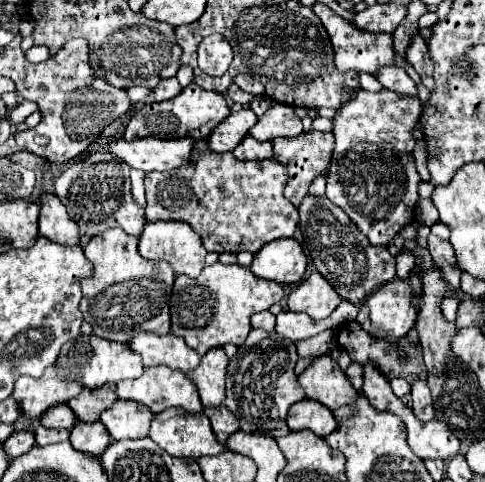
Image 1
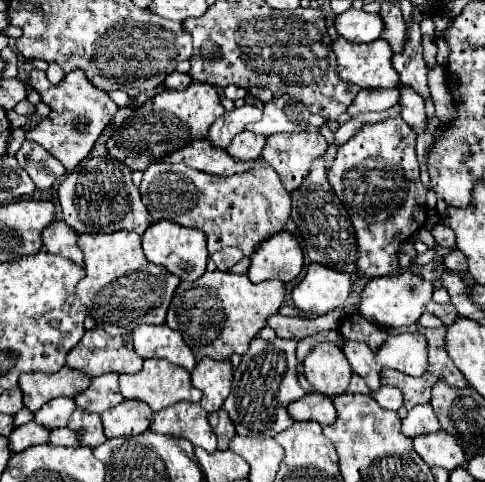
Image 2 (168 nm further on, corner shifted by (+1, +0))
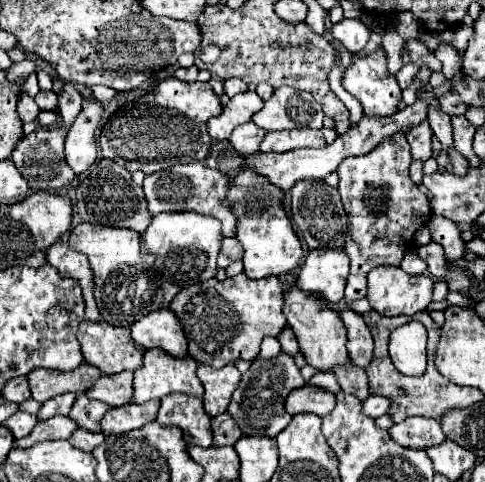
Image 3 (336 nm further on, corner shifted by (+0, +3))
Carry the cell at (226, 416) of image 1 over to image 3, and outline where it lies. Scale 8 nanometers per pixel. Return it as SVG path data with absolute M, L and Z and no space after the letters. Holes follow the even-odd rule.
M223 412L215 418L211 418L213 426L213 446L233 446L241 436L241 428L237 428L237 422L229 412Z

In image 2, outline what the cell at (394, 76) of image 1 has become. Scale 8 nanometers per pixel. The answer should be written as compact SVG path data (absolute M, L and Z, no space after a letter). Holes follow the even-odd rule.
M398 85L400 91L400 99L398 105L402 109L402 119L416 131L416 133L424 133L424 121L426 121L426 111L424 111L424 99L420 99L420 95L416 95L416 91L412 91L412 87L404 87Z

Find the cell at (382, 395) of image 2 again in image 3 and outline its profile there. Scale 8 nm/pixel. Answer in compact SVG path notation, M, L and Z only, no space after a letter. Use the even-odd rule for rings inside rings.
M369 396L367 400L363 400L363 412L369 418L379 418L389 410L389 400L385 400L383 396Z

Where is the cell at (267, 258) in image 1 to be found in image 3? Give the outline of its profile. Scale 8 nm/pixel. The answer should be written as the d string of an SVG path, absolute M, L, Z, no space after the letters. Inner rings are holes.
M215 142L209 158L205 160L205 166L223 172L231 180L225 202L229 202L231 212L237 216L235 238L243 246L243 272L249 278L265 278L285 274L299 266L303 262L303 250L285 212L285 192L279 190L275 184L269 184L269 180L265 180L263 176L257 176L253 170L249 170L245 156L237 154L229 146L229 142Z

